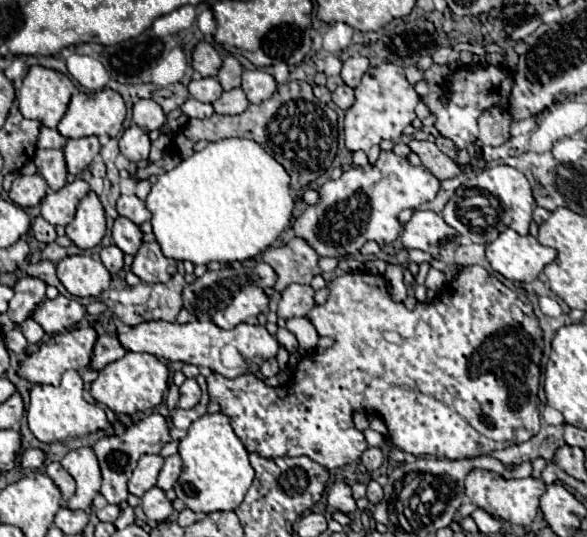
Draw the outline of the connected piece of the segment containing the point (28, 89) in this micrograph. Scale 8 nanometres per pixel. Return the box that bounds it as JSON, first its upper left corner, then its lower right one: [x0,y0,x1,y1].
[19,66,73,128]

